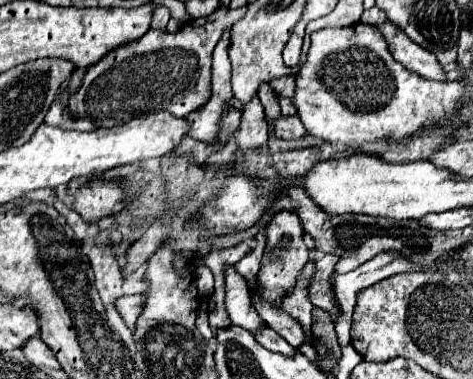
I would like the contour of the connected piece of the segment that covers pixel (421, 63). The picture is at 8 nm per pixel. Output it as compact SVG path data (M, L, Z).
M389 19L383 23L375 25L383 37L387 39L389 51L391 55L407 69L411 69L413 73L419 73L425 79L433 79L433 81L445 81L445 73L439 65L439 61L435 59L435 55L423 47L419 47L417 43L413 43L395 23L391 23Z

